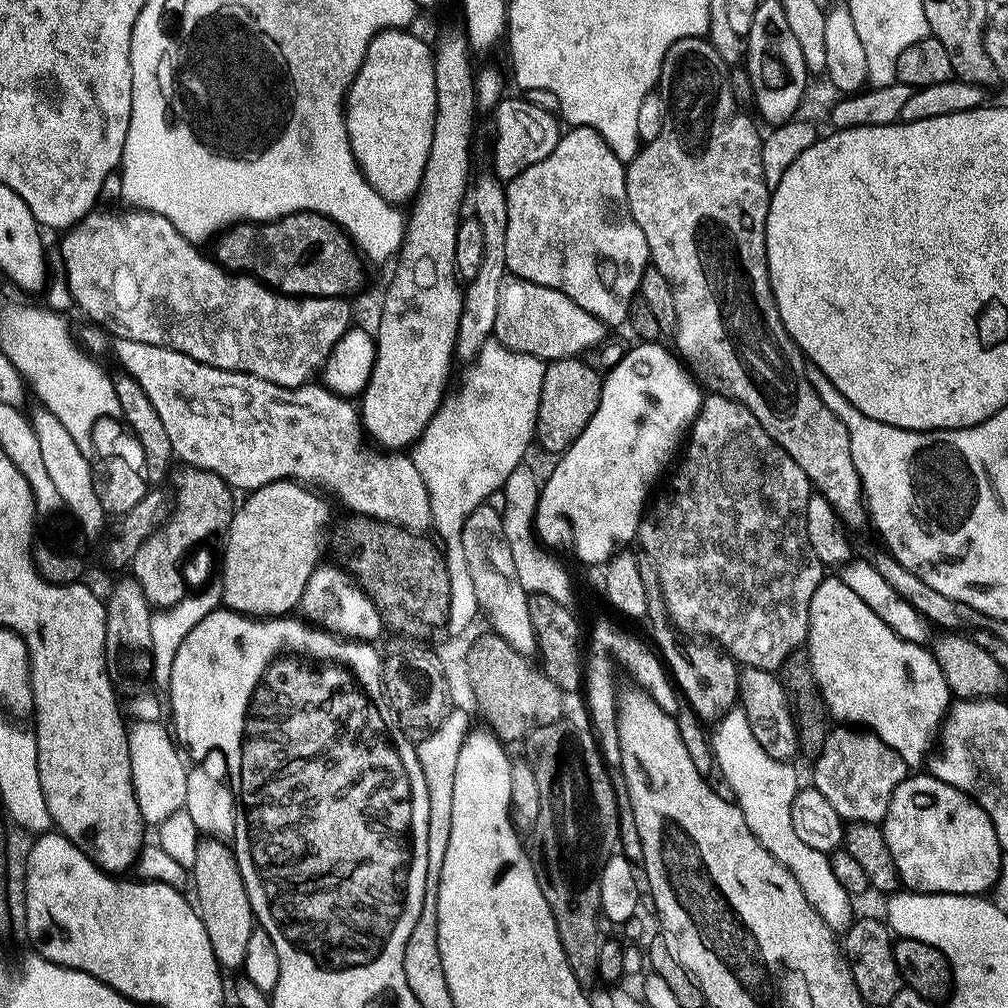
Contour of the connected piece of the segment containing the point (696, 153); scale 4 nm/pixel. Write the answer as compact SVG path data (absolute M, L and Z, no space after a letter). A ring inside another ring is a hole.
M707 39L683 40L670 46L670 50L666 54L664 68L660 72L660 84L666 89L669 120L666 122L662 134L658 134L658 138L654 138L654 142L643 145L635 160L627 165L628 205L634 214L634 222L638 222L638 226L642 226L642 234L646 234L646 242L652 251L652 264L662 274L666 274L666 278L674 290L674 306L678 306L678 330L674 337L674 343L680 347L681 353L679 352L679 355L686 361L691 375L709 393L725 396L746 405L747 409L754 414L754 418L758 418L760 425L770 434L770 438L774 438L774 442L778 446L782 446L782 450L786 450L786 454L790 454L790 458L794 458L794 462L798 462L798 466L802 466L802 470L811 482L813 489L832 503L832 507L835 508L845 525L849 529L860 528L864 523L866 525L869 523L870 513L864 499L864 483L858 474L858 466L854 466L852 433L848 431L848 427L840 419L840 413L830 410L830 406L826 406L826 402L822 402L818 390L814 390L808 377L809 361L800 351L799 346L790 338L790 334L782 322L782 314L778 310L778 302L772 289L772 279L768 269L768 215L772 205L773 189L768 187L762 166L764 141L762 132L756 129L755 122L747 116L749 113L740 108L738 102L735 101L735 92L731 88L728 77L729 67L715 46Z

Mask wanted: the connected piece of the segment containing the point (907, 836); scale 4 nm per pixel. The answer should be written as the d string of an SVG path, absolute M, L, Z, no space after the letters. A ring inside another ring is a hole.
M916 774L909 775L902 786L898 786L898 790L892 799L892 805L888 811L888 817L884 819L882 825L884 833L884 841L890 850L890 854L896 862L896 867L901 872L903 877L908 878L908 875L915 873L921 884L924 886L923 891L928 894L939 894L941 896L979 896L983 897L988 894L988 891L995 886L1000 880L1000 855L1002 849L998 842L998 834L992 825L992 817L980 807L979 803L969 793L956 788L953 784L947 784L931 774L925 776L916 776Z

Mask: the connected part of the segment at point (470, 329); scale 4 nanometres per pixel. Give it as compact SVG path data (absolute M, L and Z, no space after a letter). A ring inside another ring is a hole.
M489 174L477 179L472 194L472 202L476 204L476 219L482 226L483 238L486 245L486 257L482 262L481 271L465 289L462 322L459 323L459 334L456 339L457 361L471 363L495 335L498 302L501 301L501 286L509 275L506 262L506 233L509 229L509 204L507 189L503 181Z

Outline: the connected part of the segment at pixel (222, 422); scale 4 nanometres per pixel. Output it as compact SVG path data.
M119 340L114 346L114 352L124 366L123 371L146 390L146 396L165 423L173 455L187 467L218 474L235 491L246 490L245 493L251 494L282 480L326 490L331 487L330 466L336 460L336 452L355 454L363 451L363 421L357 407L355 410L349 399L337 396L326 386L282 387L245 372L208 367L166 347L129 340Z

